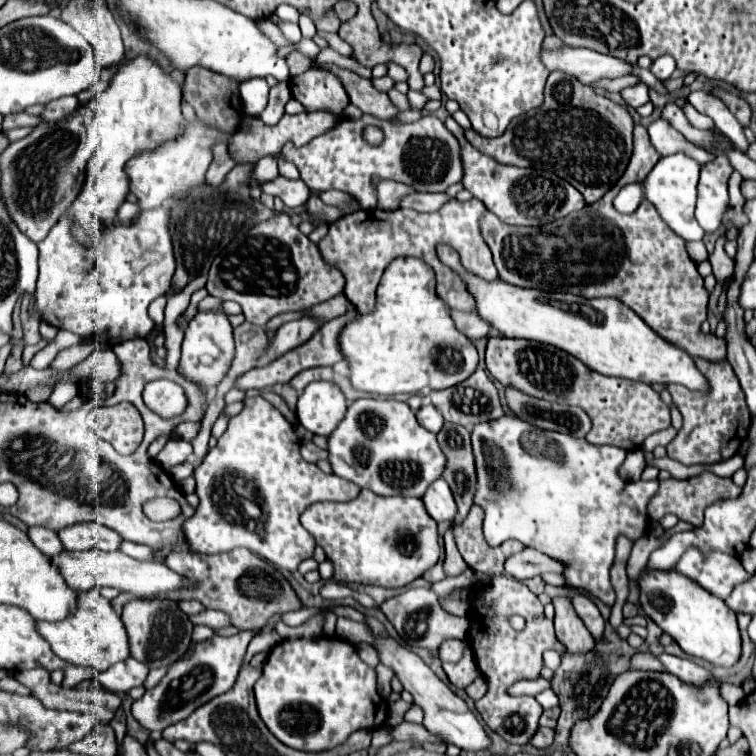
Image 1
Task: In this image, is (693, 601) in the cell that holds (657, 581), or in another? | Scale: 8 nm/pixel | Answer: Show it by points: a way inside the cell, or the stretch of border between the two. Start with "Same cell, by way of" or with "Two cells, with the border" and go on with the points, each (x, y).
Same cell, by way of (675, 592)

